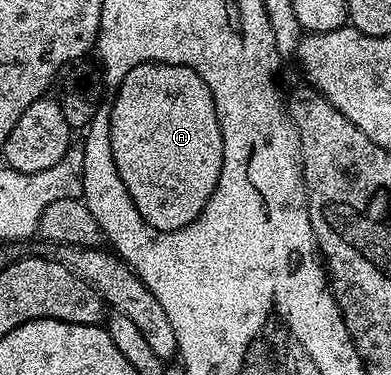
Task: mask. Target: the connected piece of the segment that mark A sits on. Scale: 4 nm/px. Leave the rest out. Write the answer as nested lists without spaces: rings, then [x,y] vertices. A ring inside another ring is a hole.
[[[145,62],[140,63],[127,73],[123,82],[118,84],[115,91],[116,97],[113,107],[109,109],[112,117],[111,121],[111,145],[112,155],[115,157],[116,168],[119,169],[119,175],[123,178],[123,183],[131,195],[135,207],[139,209],[140,215],[152,228],[159,229],[161,232],[178,231],[191,224],[201,215],[201,211],[206,207],[211,193],[218,183],[219,173],[222,171],[222,131],[218,123],[218,113],[215,109],[214,95],[208,88],[206,81],[199,73],[195,73],[189,66],[171,65],[170,63]]]

